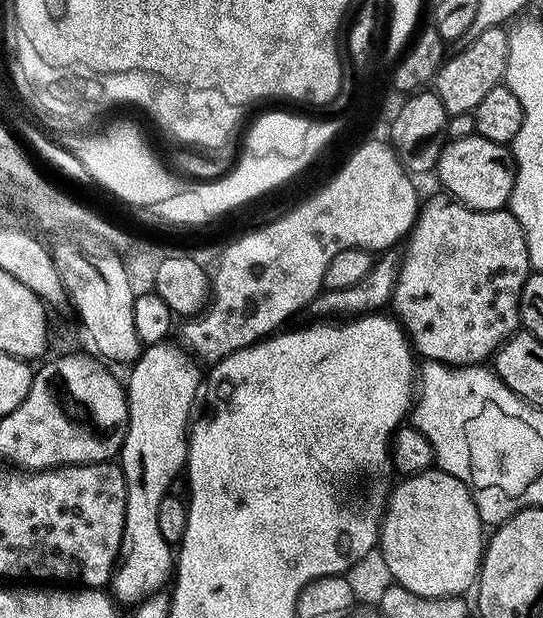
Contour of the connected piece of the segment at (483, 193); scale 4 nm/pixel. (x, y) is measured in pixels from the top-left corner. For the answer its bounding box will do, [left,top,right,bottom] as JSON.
[436,132,516,210]

